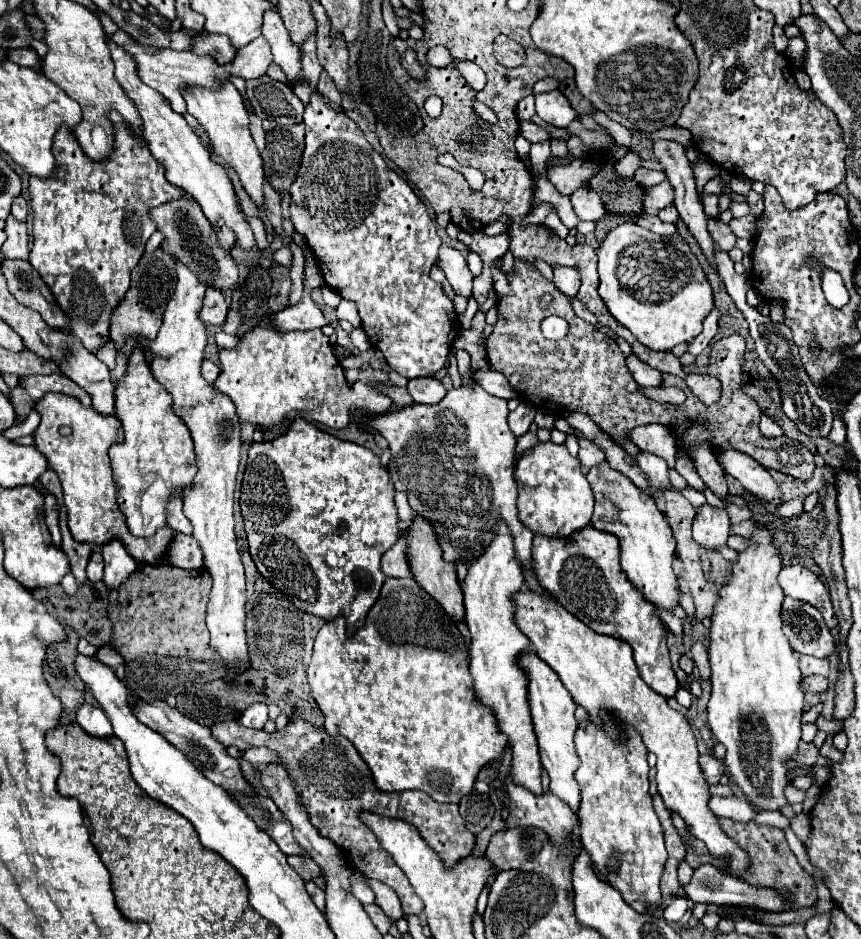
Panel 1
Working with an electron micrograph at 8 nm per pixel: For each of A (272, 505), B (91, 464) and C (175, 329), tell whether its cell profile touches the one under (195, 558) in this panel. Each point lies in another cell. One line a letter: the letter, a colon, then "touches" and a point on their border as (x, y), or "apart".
A: apart
B: touches (168, 548)
C: touches (200, 548)

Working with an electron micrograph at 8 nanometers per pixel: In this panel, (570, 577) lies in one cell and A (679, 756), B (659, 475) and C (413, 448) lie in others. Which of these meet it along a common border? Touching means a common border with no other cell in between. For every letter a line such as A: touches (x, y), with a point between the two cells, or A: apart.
A: touches (611, 636)
B: apart
C: touches (531, 551)

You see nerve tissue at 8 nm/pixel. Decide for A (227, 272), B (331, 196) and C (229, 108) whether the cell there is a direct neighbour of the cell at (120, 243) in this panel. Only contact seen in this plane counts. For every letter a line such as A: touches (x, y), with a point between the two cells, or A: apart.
A: touches (161, 205)
B: apart
C: apart

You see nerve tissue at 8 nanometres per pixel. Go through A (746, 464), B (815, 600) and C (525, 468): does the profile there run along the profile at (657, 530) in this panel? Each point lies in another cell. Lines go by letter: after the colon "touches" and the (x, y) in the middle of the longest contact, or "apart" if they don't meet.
A: apart
B: apart
C: touches (593, 496)

